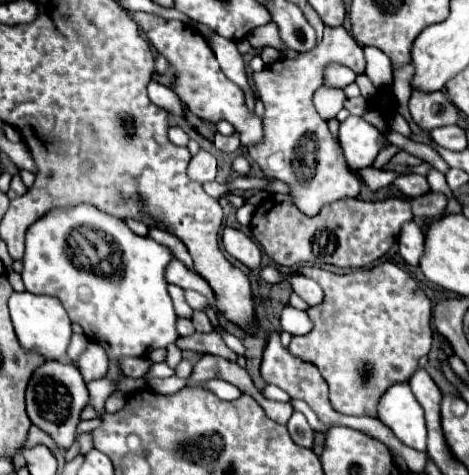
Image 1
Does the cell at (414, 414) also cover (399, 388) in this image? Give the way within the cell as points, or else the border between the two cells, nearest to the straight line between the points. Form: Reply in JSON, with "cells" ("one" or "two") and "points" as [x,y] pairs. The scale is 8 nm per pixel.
{"cells":"one","points":[[398,407]]}

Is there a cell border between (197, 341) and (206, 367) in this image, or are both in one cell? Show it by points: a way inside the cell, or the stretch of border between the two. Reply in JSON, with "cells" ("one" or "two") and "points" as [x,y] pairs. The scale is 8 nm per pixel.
{"cells":"two","points":[[202,356],[204,356],[205,354],[212,354],[223,357],[228,361],[237,361]]}

